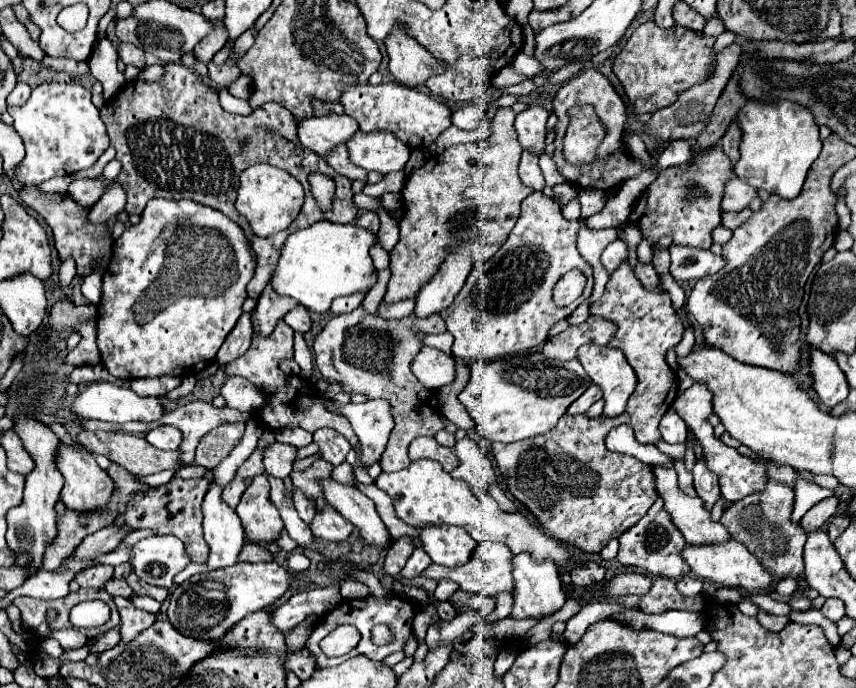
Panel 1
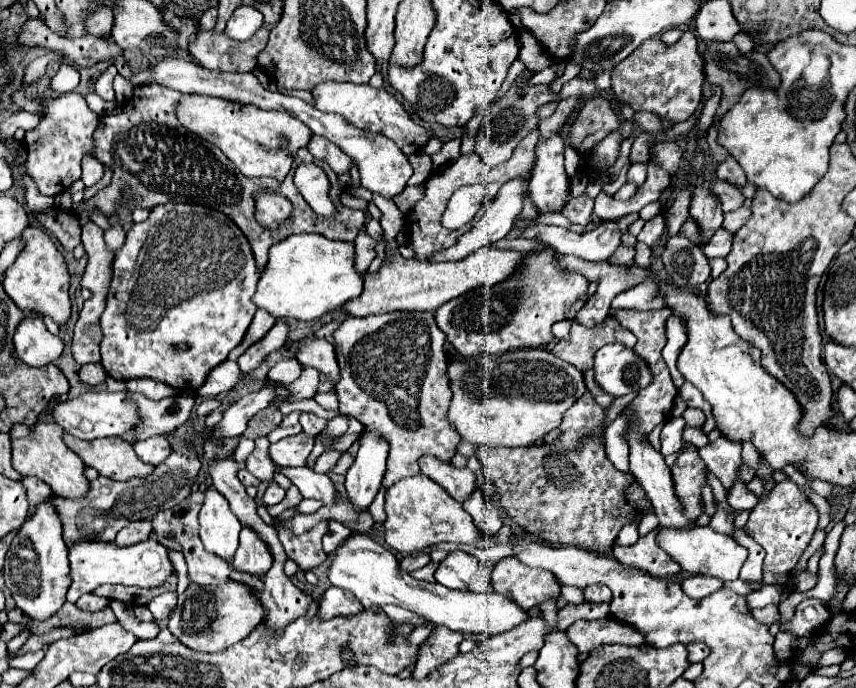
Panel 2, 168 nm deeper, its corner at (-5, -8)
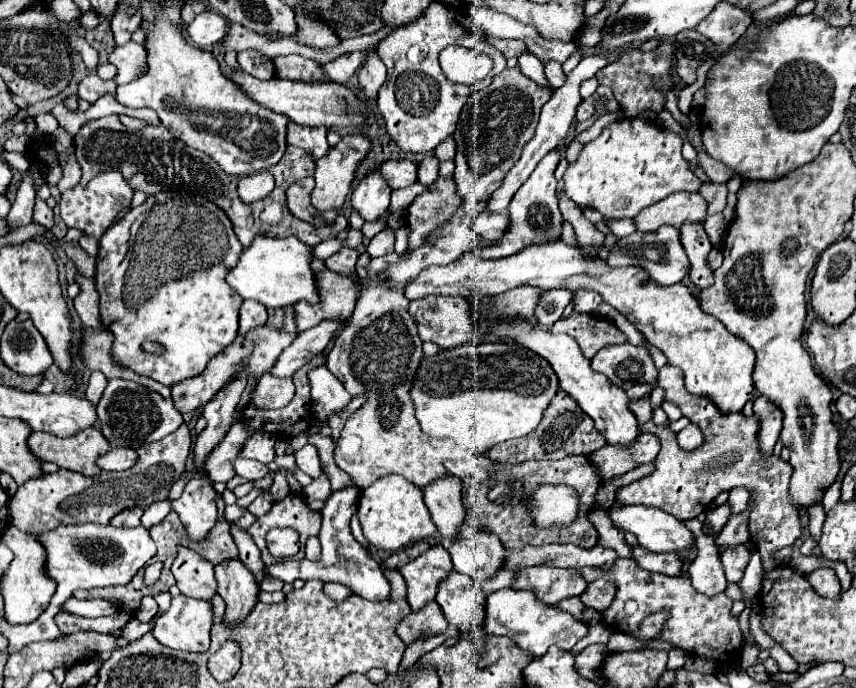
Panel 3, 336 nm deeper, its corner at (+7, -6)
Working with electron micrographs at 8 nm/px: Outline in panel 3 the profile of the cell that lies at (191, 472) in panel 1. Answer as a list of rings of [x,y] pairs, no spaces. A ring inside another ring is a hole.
[[[181,425],[165,439],[139,447],[139,461],[127,471],[107,471],[95,477],[85,477],[69,469],[59,469],[57,473],[25,481],[9,501],[9,523],[21,531],[33,531],[41,535],[45,531],[53,531],[53,527],[59,525],[107,525],[113,515],[129,507],[147,509],[157,501],[165,501],[171,485],[181,479],[189,457],[189,447],[189,429],[187,425]]]

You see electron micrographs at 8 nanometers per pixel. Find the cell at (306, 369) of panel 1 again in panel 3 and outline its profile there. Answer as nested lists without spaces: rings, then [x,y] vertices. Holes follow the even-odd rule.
[[[263,375],[253,391],[253,405],[257,409],[281,409],[295,395],[295,385],[291,379],[277,379]]]

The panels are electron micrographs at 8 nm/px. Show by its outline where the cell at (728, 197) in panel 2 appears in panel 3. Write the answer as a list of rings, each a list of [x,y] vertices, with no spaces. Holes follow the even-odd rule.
[[[679,191],[653,207],[645,207],[635,217],[635,223],[637,231],[657,231],[661,225],[681,227],[683,221],[703,221],[705,215],[705,199],[701,199],[701,193]]]

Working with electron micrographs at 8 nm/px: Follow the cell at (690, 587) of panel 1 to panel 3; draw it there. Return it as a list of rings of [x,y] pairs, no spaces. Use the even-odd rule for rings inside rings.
[[[695,517],[685,523],[697,537],[697,557],[689,565],[689,581],[703,595],[717,595],[725,589],[727,579],[723,575],[721,561],[717,557],[715,541],[701,531],[701,521]]]

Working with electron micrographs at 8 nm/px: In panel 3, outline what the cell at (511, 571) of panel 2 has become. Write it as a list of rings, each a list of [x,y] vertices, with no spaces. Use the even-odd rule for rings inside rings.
[[[533,565],[519,569],[513,577],[511,587],[533,591],[537,601],[553,605],[561,599],[581,595],[587,589],[587,583],[573,571],[549,565]]]

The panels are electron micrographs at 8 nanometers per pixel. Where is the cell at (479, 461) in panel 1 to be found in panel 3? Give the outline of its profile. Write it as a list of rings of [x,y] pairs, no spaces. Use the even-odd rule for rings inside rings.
[[[477,531],[471,537],[459,533],[449,545],[449,555],[453,567],[461,573],[467,573],[475,583],[485,581],[503,565],[503,545],[489,531]]]

